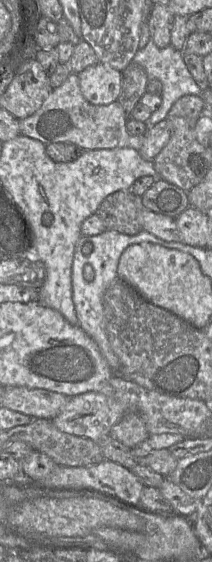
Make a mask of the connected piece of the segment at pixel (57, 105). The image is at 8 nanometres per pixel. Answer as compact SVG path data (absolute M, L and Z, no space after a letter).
M71 73L65 82L53 89L42 106L31 116L19 120L20 134L45 145L69 142L83 150L132 148L140 150L144 136L130 135L126 128L128 115L117 101L109 105L94 105L81 93L79 77Z

